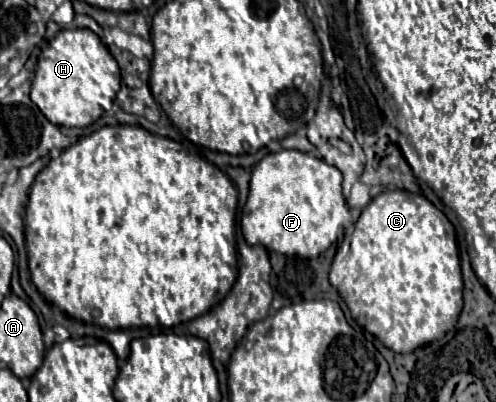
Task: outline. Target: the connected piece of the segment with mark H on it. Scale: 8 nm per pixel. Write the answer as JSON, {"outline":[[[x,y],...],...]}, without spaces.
{"outline":[[[60,30],[42,50],[32,80],[30,98],[52,124],[84,128],[96,122],[102,112],[112,108],[121,80],[120,68],[114,56],[92,30]]]}

